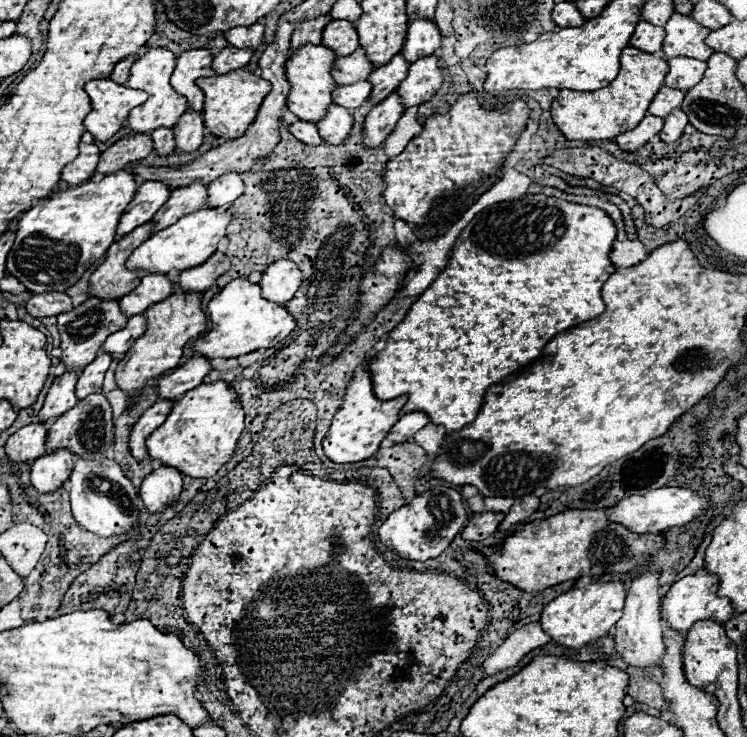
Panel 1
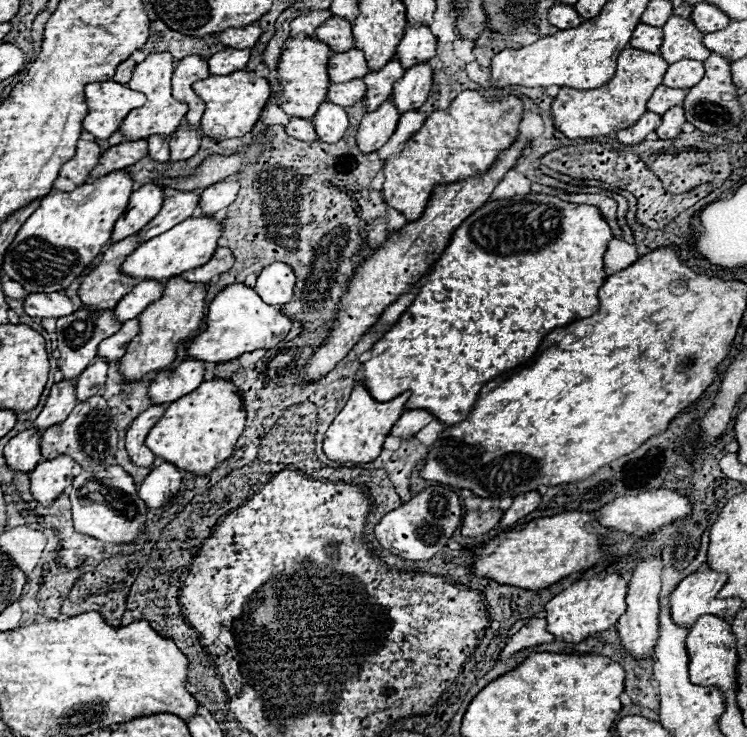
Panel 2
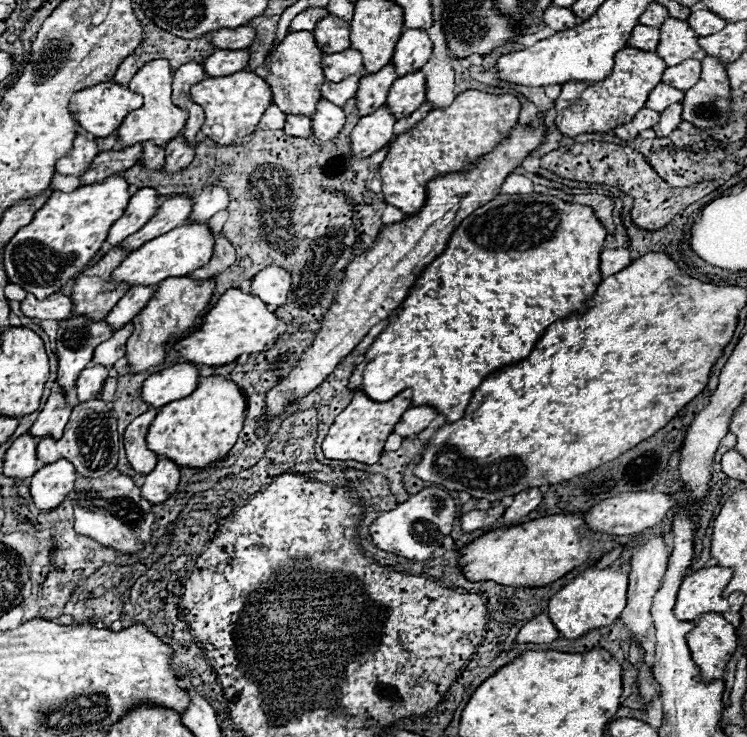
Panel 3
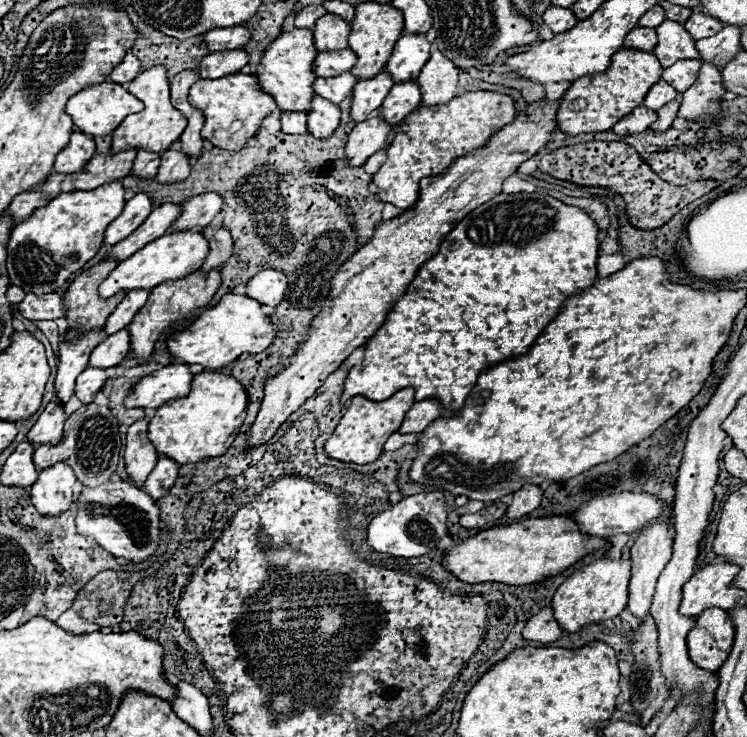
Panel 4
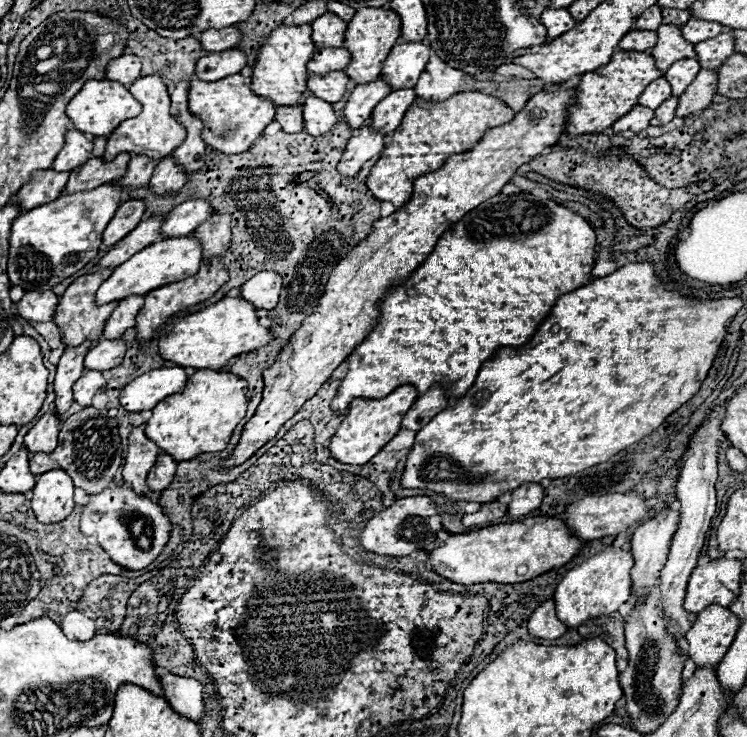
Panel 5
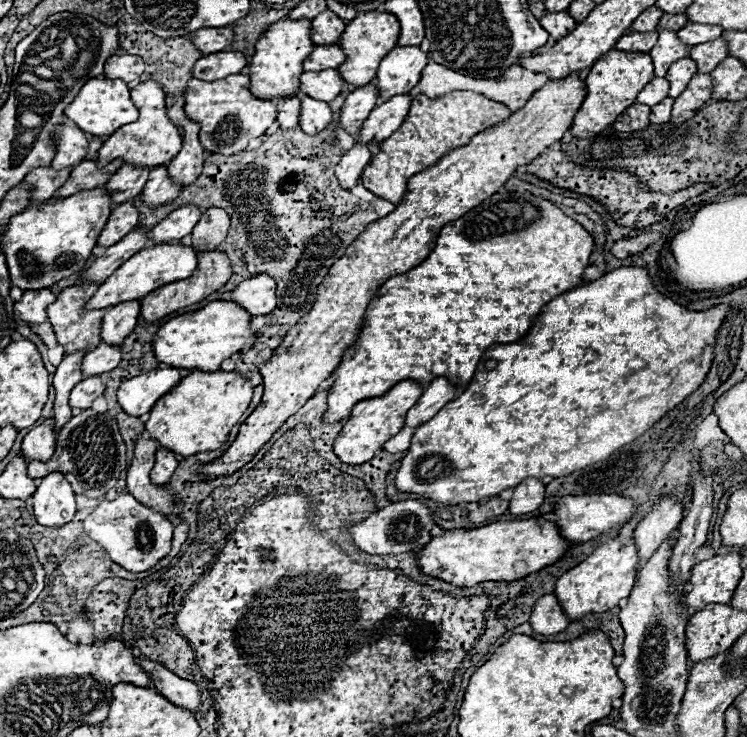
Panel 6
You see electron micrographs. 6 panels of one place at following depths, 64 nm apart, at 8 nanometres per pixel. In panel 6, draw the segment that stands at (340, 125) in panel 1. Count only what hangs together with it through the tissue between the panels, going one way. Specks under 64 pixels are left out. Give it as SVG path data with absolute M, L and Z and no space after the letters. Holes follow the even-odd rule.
M302 98L300 104L300 120L298 126L302 132L306 134L316 134L320 130L324 130L332 120L332 112L328 108L328 104L322 104L322 100L310 100L310 98Z

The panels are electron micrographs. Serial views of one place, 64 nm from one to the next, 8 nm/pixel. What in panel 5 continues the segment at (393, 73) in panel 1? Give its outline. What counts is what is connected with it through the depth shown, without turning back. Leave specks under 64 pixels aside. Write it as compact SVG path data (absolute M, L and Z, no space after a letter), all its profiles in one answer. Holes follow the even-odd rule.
M384 80L358 84L344 106L344 120L350 128L362 128L366 120L370 118L370 112L376 108L376 104L390 94L390 88Z

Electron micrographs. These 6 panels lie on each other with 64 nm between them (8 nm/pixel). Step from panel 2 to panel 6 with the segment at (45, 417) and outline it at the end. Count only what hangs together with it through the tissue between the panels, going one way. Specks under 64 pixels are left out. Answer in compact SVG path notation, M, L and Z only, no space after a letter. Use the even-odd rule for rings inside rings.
M46 420L42 426L36 426L34 430L30 430L24 440L22 440L22 456L26 462L32 460L50 460L50 456L54 454L54 432L52 432L52 420Z

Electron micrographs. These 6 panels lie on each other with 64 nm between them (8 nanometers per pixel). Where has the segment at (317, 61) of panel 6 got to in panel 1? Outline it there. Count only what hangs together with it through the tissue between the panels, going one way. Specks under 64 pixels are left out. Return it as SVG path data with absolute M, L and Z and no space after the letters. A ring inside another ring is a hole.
M362 48L354 50L350 56L338 56L332 66L332 78L336 84L354 84L366 80L372 72L372 64L366 60L366 52Z

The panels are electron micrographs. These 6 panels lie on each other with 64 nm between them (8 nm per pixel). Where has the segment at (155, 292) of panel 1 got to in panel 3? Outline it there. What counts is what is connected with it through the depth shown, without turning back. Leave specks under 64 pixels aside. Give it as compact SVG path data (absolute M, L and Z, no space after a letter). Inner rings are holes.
M132 286L128 294L112 308L112 312L106 316L106 322L110 324L110 330L122 328L126 322L132 322L132 318L148 304L148 300L154 296L154 286Z

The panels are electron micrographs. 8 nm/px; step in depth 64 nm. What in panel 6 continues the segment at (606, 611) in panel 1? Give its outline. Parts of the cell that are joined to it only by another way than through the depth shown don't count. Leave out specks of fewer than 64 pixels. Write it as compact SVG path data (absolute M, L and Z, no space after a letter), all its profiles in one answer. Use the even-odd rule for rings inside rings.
M608 538L600 548L596 548L584 562L576 568L568 570L556 582L556 596L572 620L582 618L588 612L606 612L618 606L622 598L628 598L634 582L636 582L636 566L638 566L638 548L634 538L626 538L624 542L618 538Z

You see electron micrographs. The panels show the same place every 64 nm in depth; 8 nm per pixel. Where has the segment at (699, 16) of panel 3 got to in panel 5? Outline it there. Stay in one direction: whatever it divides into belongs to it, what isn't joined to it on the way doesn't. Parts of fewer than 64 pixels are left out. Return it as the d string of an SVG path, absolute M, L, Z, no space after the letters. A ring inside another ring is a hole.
M690 18L684 26L682 26L682 36L690 42L690 44L698 44L702 40L710 40L714 36L718 36L724 30L722 24L716 22L704 22L698 18Z

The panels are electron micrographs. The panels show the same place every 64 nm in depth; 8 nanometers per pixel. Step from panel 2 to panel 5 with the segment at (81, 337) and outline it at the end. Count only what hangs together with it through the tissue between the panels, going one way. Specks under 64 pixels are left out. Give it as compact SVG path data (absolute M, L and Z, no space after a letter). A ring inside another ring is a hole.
M92 342L66 348L58 362L58 370L54 378L54 392L56 392L54 406L56 406L60 420L64 420L68 414L68 408L72 404L72 386L78 380L78 376L82 376L84 372L84 356L90 348L92 348Z

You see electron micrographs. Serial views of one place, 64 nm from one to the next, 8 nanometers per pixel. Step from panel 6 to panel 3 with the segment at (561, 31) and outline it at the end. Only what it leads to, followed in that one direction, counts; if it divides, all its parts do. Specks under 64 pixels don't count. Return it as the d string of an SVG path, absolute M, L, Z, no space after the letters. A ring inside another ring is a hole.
M550 6L544 12L544 22L546 22L546 26L550 26L550 28L554 28L558 32L562 28L572 28L574 24L578 24L578 18L576 18L576 14L570 8Z

